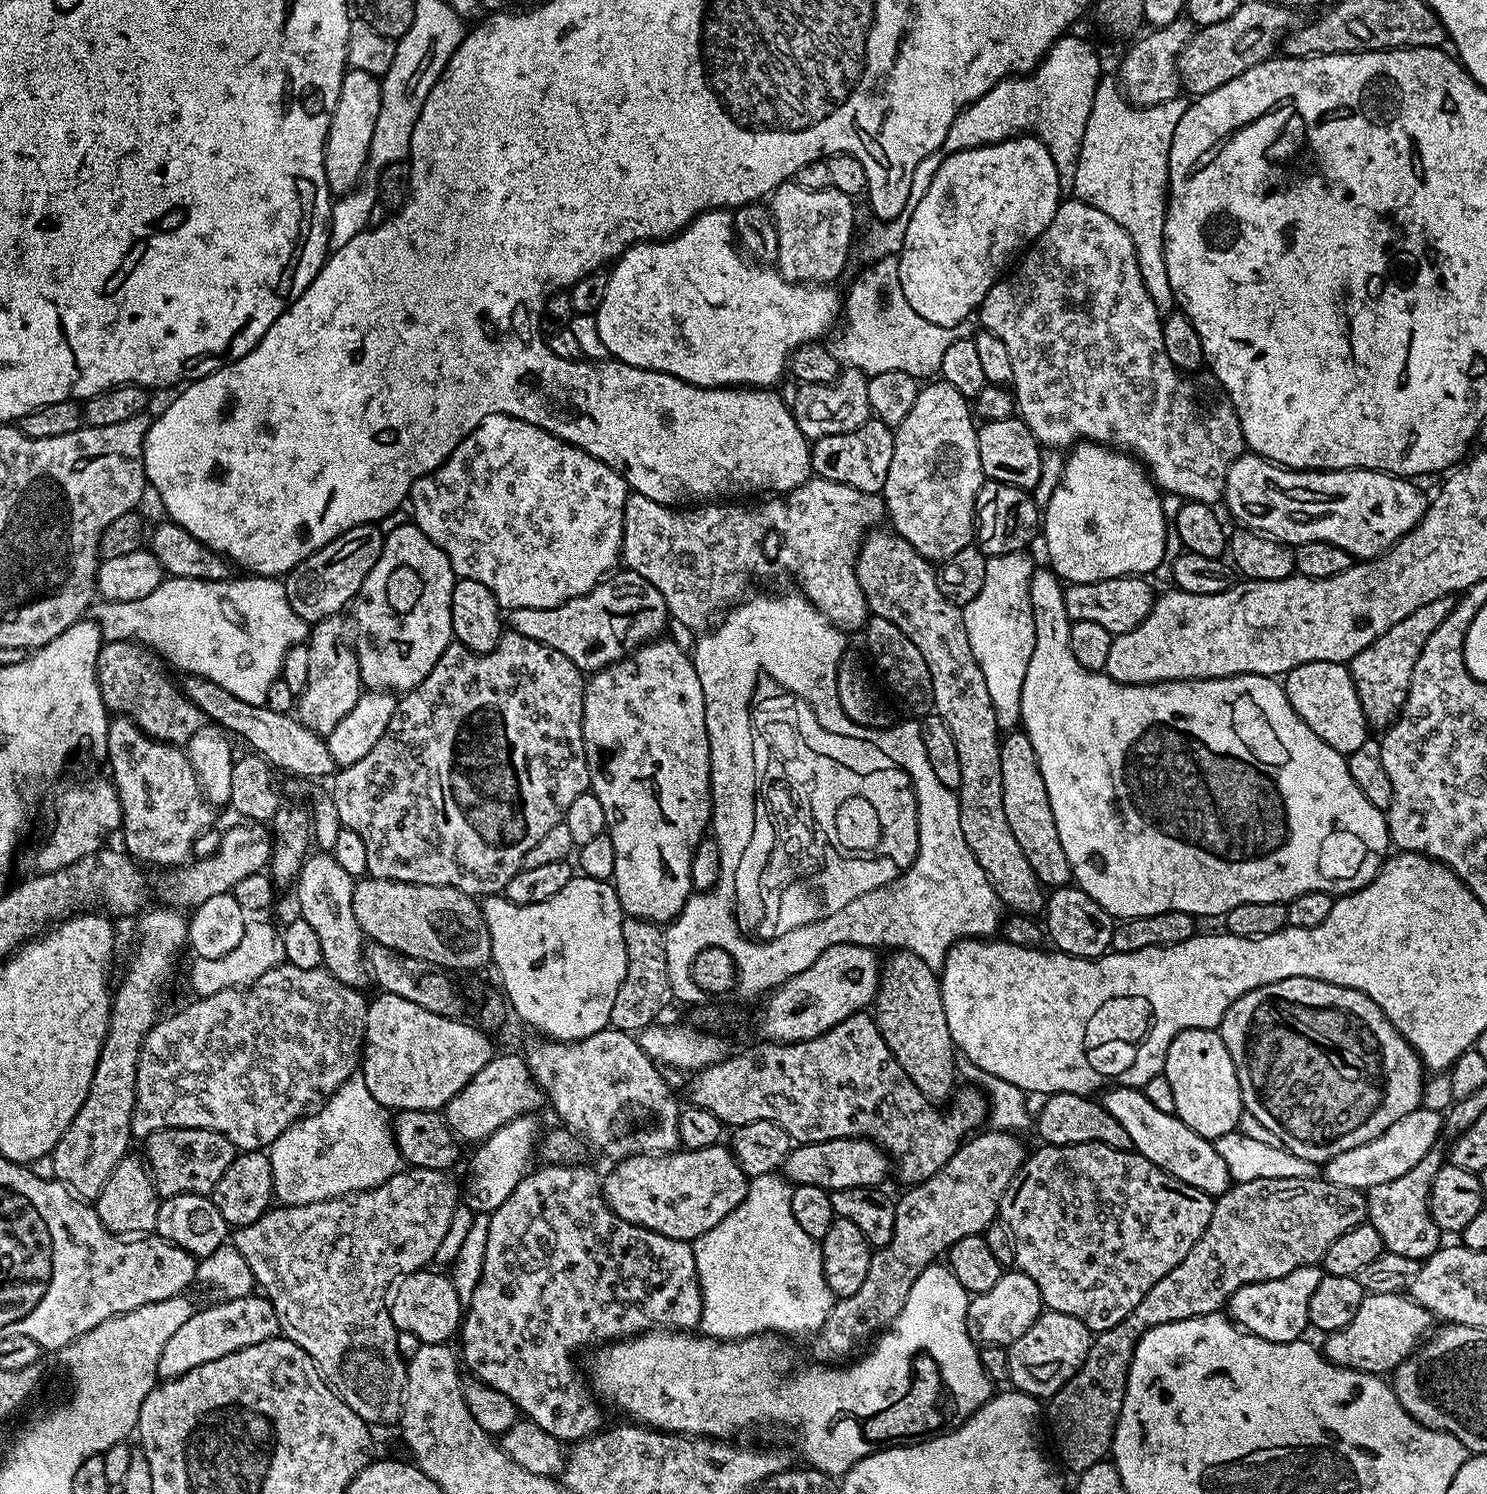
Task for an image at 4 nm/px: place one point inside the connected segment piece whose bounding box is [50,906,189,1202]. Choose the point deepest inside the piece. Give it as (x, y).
(97, 1140)

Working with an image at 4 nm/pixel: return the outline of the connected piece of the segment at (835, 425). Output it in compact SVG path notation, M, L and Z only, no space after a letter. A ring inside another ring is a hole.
M845 367L840 377L832 384L800 384L797 387L796 401L791 401L790 407L793 416L798 422L798 430L808 437L809 441L815 442L824 436L849 432L858 426L862 426L870 419L870 398L868 397L868 376L854 367Z

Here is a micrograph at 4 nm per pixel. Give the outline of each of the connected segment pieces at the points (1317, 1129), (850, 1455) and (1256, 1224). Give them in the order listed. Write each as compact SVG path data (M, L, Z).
M1282 978L1282 982L1274 982L1270 986L1262 986L1258 990L1250 990L1242 994L1226 1010L1219 1029L1222 1042L1226 1042L1226 1050L1230 1050L1230 1058L1234 1062L1234 1070L1238 1074L1240 1097L1244 1103L1244 1112L1252 1115L1272 1137L1282 1145L1283 1149L1297 1155L1298 1158L1309 1160L1314 1164L1323 1165L1330 1158L1342 1154L1346 1150L1354 1150L1354 1146L1362 1146L1362 1142L1370 1142L1378 1138L1398 1118L1406 1118L1414 1109L1421 1107L1424 1096L1424 1075L1426 1069L1420 1062L1420 1055L1408 1045L1406 1038L1394 1030L1394 1026L1382 1014L1382 1010L1366 994L1346 986L1334 986L1330 982L1322 982L1314 978Z
M937 1262L926 1266L918 1278L914 1278L914 1286L910 1286L910 1298L906 1298L906 1306L902 1306L902 1314L894 1318L890 1327L875 1337L870 1350L865 1351L859 1358L853 1359L847 1366L825 1366L819 1362L812 1362L809 1368L800 1368L792 1372L792 1352L784 1348L785 1341L772 1334L748 1336L744 1340L713 1340L707 1334L693 1334L688 1330L649 1330L626 1340L609 1342L597 1347L591 1353L592 1376L590 1372L590 1387L605 1405L616 1404L620 1412L625 1412L629 1421L641 1426L656 1428L659 1432L679 1432L681 1436L706 1436L709 1438L736 1438L739 1432L747 1430L751 1424L785 1424L788 1428L797 1428L804 1432L804 1456L809 1465L819 1472L827 1472L833 1478L843 1477L862 1458L879 1452L882 1448L893 1447L894 1442L911 1438L919 1442L933 1431L935 1424L944 1420L944 1412L948 1416L957 1416L957 1421L969 1420L987 1400L994 1395L994 1381L982 1370L980 1348L977 1341L968 1333L968 1301L970 1293L954 1278L947 1263Z
M1257 1178L1253 1181L1233 1183L1228 1191L1215 1197L1210 1222L1206 1230L1194 1242L1190 1254L1166 1274L1154 1286L1150 1286L1146 1298L1126 1314L1118 1326L1099 1333L1086 1354L1086 1362L1047 1401L1046 1428L1052 1431L1052 1444L1060 1455L1059 1463L1069 1468L1073 1474L1090 1470L1090 1466L1105 1463L1112 1450L1112 1436L1116 1433L1116 1423L1122 1414L1122 1402L1126 1398L1128 1370L1134 1356L1136 1343L1141 1335L1154 1326L1170 1322L1182 1322L1195 1316L1210 1316L1219 1313L1228 1299L1242 1286L1254 1282L1277 1280L1302 1266L1319 1265L1326 1250L1354 1226L1365 1223L1368 1218L1368 1197L1359 1188L1338 1186L1334 1182L1319 1178Z

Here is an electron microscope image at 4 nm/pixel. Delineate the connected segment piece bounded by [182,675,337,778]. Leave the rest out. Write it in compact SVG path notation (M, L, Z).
M189 675L182 691L198 710L213 725L219 726L225 733L233 737L241 736L249 744L251 751L267 760L273 769L289 772L292 778L313 778L312 776L331 777L337 771L334 758L330 758L330 750L325 737L307 728L295 715L287 712L275 712L263 704L242 702L242 698L234 698L230 690L222 690L218 682L210 682L210 678Z

